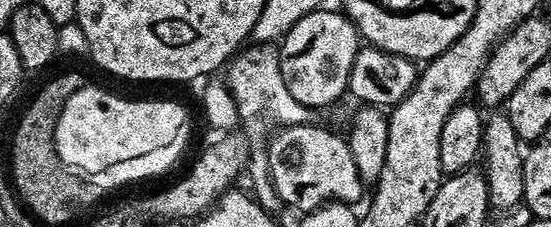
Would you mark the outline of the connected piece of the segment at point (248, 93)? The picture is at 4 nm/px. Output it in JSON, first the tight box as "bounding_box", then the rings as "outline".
{"bounding_box":[226,45,315,133],"outline":[[[257,45],[253,48],[255,49],[246,48],[240,52],[227,69],[226,82],[237,101],[240,118],[251,120],[254,129],[261,133],[278,133],[292,126],[312,124],[315,119],[314,112],[299,104],[297,98],[287,89],[280,54],[276,54],[271,50],[274,48],[267,45]]]}

